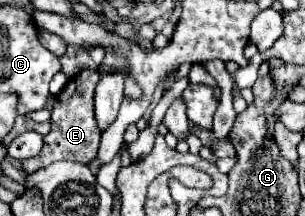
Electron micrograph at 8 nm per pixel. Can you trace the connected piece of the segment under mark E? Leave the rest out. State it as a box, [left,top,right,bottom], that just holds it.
[24,69,102,173]

